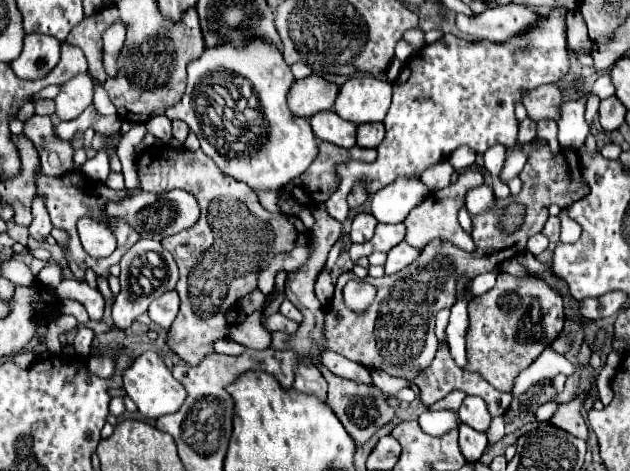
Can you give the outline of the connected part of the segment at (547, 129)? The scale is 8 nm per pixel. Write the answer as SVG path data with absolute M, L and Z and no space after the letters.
M538 121L538 137L548 139L548 145L554 153L560 150L560 144L557 140L557 131L558 125L556 121Z

